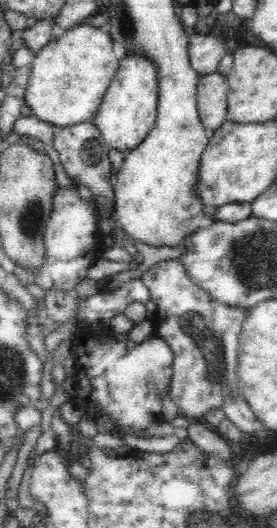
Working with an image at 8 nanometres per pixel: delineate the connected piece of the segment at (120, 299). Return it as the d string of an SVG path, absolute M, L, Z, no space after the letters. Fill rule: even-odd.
M131 279L120 287L105 293L96 293L87 299L81 298L81 310L77 321L84 324L99 322L104 324L114 316L123 314L133 302L145 303L149 300L149 291L140 279Z

